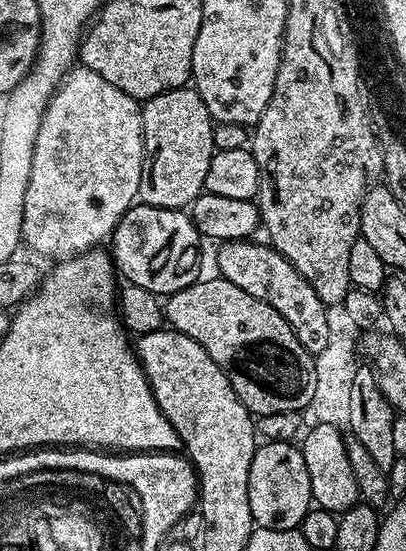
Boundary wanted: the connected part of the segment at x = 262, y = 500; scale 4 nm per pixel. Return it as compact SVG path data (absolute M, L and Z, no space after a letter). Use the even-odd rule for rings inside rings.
M269 441L260 444L249 467L249 511L260 529L298 529L313 507L309 471L305 471L302 448L289 441Z

